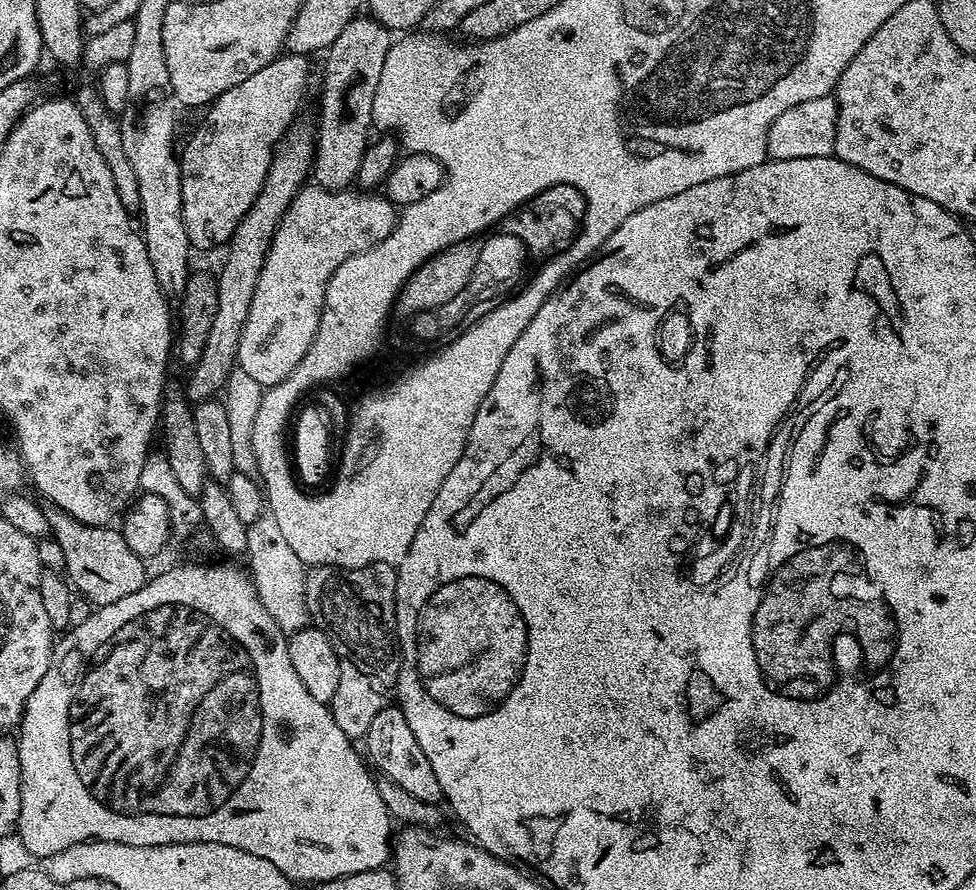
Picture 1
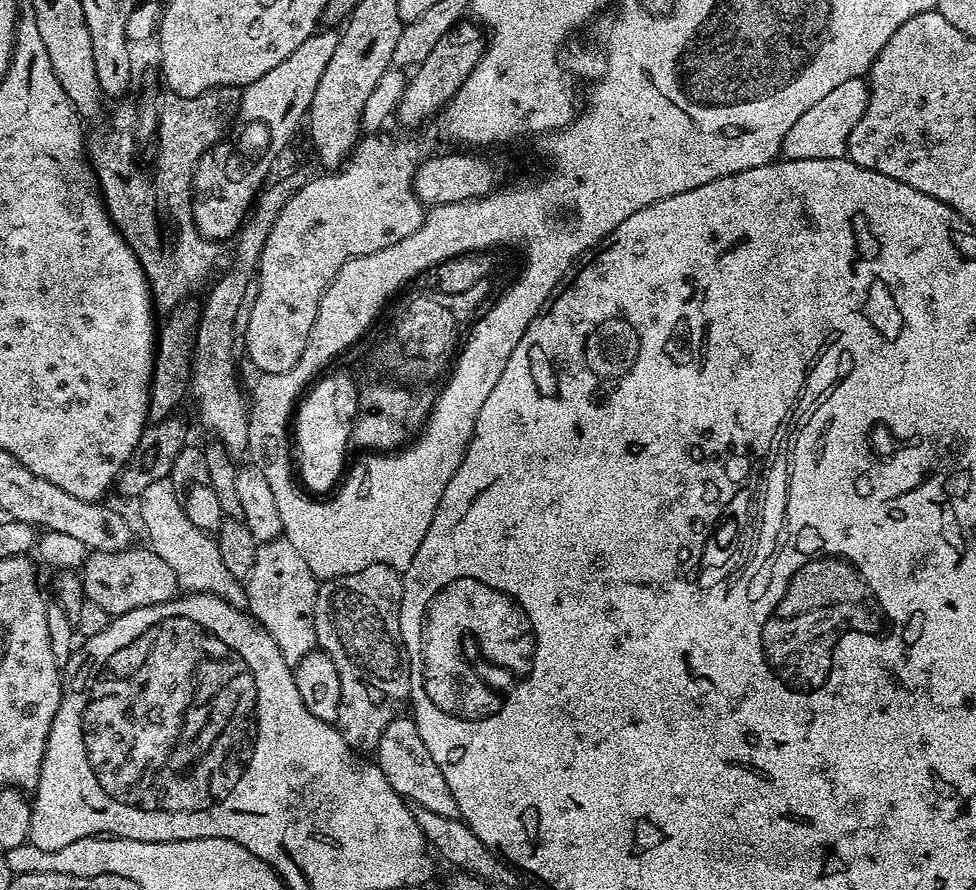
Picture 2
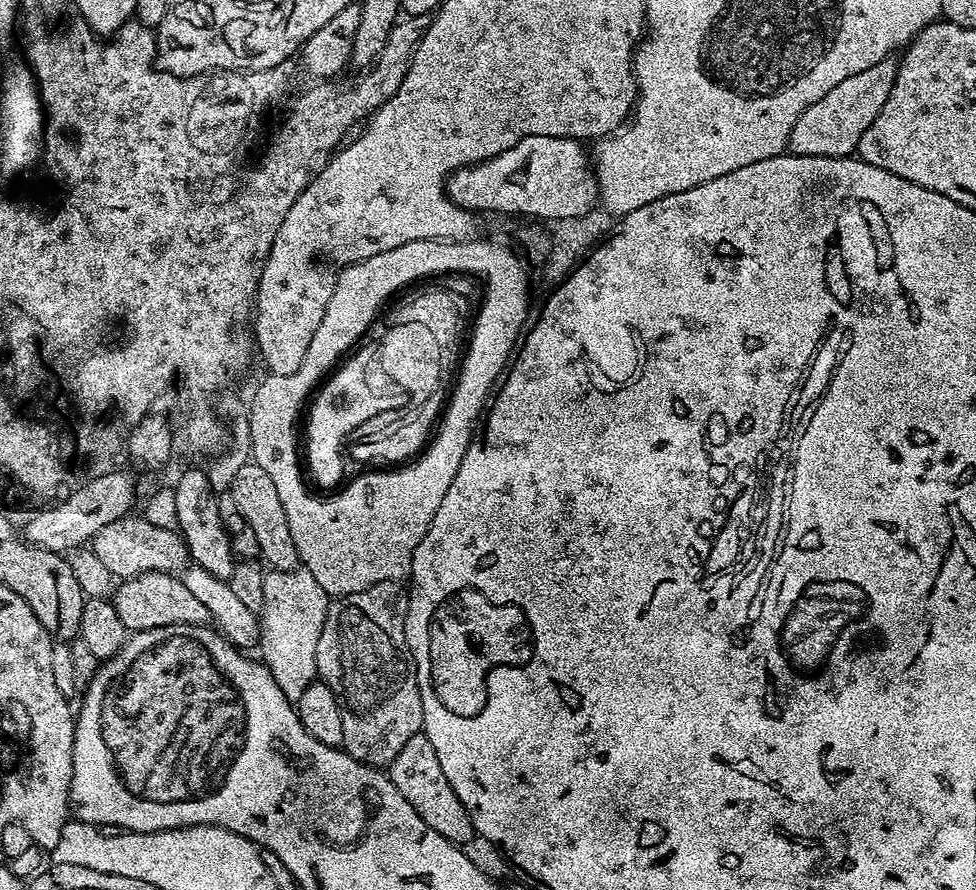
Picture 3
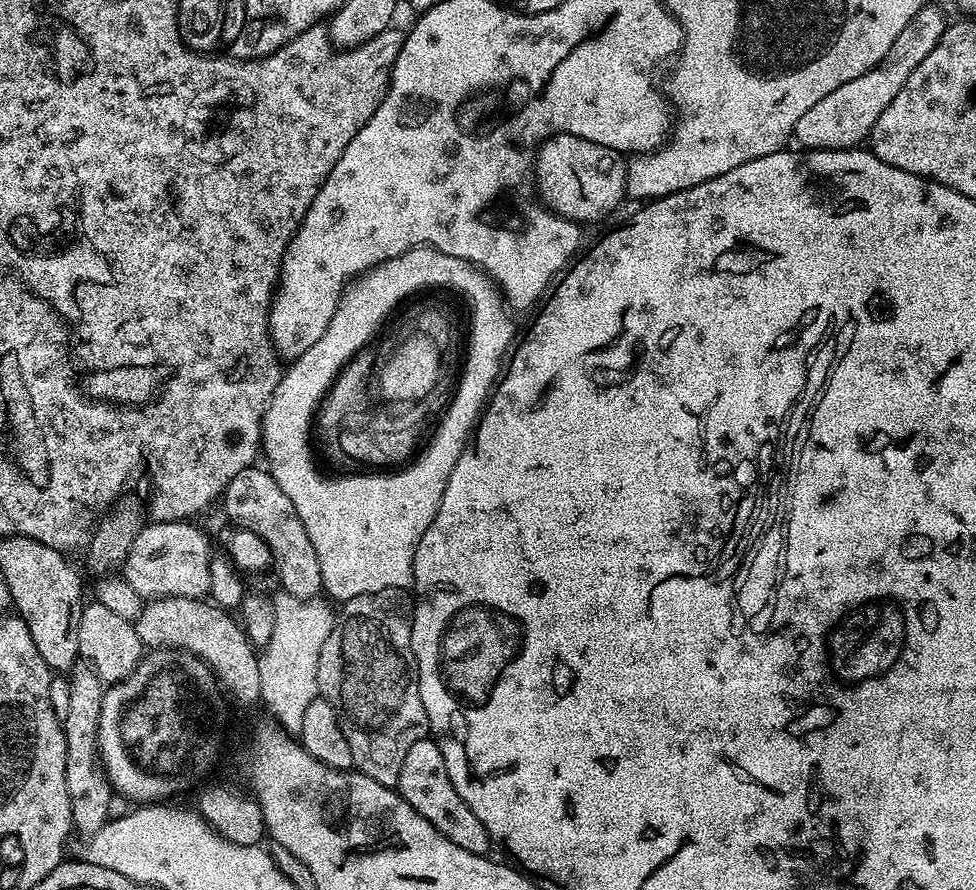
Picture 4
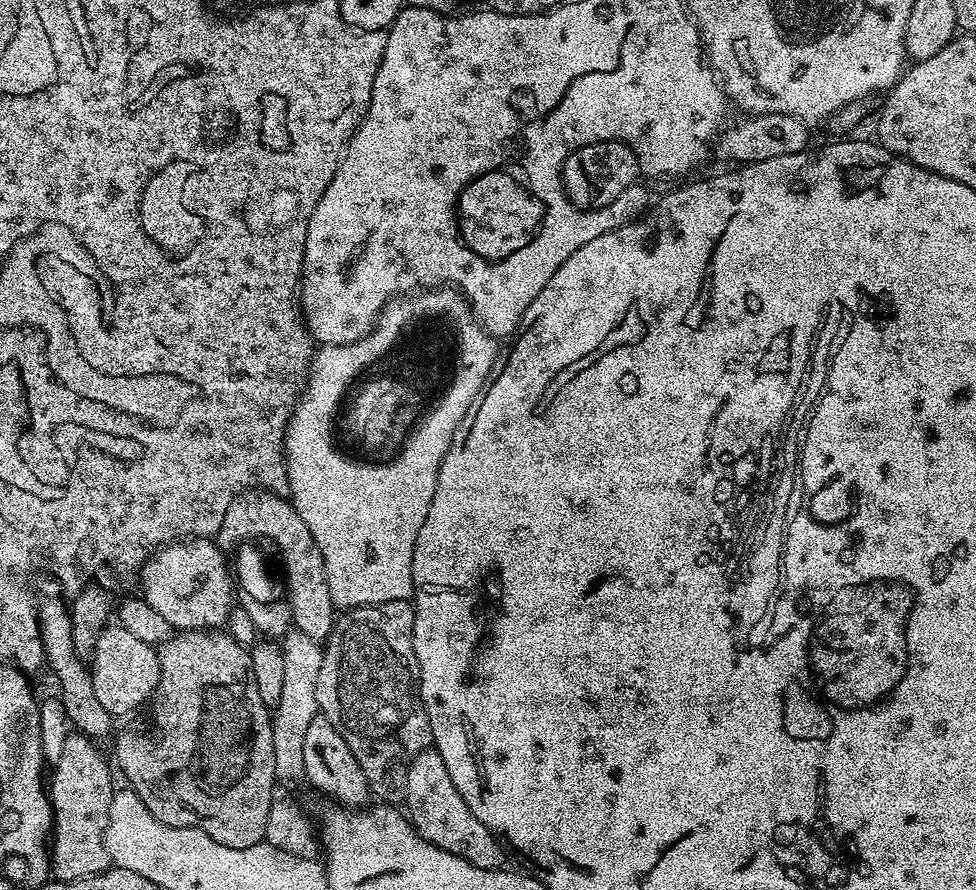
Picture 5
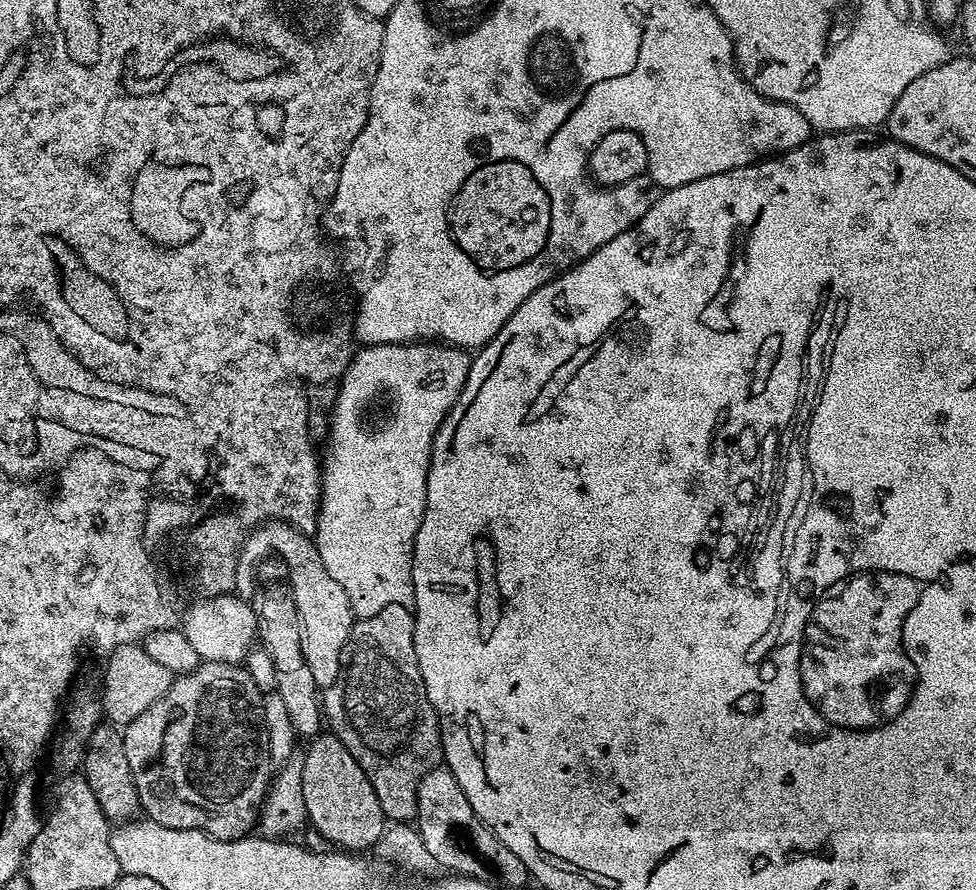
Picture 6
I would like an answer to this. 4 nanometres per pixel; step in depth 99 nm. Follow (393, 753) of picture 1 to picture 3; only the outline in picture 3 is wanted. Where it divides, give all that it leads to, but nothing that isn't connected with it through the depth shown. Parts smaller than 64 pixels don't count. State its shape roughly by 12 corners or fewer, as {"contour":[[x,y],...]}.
{"contour":[[426,735],[386,775],[418,818],[452,844],[474,840],[470,814]]}

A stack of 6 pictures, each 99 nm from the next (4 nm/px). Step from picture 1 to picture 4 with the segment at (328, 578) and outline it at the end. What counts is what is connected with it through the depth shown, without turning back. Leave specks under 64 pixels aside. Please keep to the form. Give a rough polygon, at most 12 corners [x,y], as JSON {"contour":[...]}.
{"contour":[[395,591],[343,601],[318,658],[352,768],[396,788],[430,732]]}

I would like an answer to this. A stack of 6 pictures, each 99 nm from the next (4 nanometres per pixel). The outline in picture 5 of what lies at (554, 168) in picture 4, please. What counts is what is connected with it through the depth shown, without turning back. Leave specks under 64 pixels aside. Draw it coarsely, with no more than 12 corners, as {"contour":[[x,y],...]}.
{"contour":[[622,140],[571,152],[564,189],[579,208],[605,208],[642,169]]}

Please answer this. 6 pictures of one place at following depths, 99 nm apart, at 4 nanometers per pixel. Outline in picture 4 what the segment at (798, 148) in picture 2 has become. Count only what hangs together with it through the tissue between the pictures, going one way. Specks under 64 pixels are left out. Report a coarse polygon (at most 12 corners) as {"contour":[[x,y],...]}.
{"contour":[[932,2],[877,68],[830,90],[794,133],[804,150],[863,145],[938,46]]}

